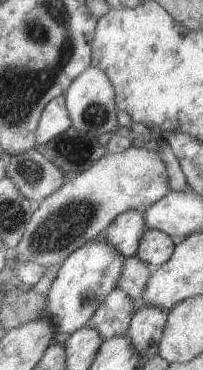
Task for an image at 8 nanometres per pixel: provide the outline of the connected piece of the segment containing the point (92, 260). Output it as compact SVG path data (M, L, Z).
M106 235L98 240L86 243L69 257L49 290L50 307L48 316L54 321L60 333L76 333L78 330L91 325L94 315L102 307L104 301L119 288L120 279L124 273L128 257L120 253L118 247L108 241Z

